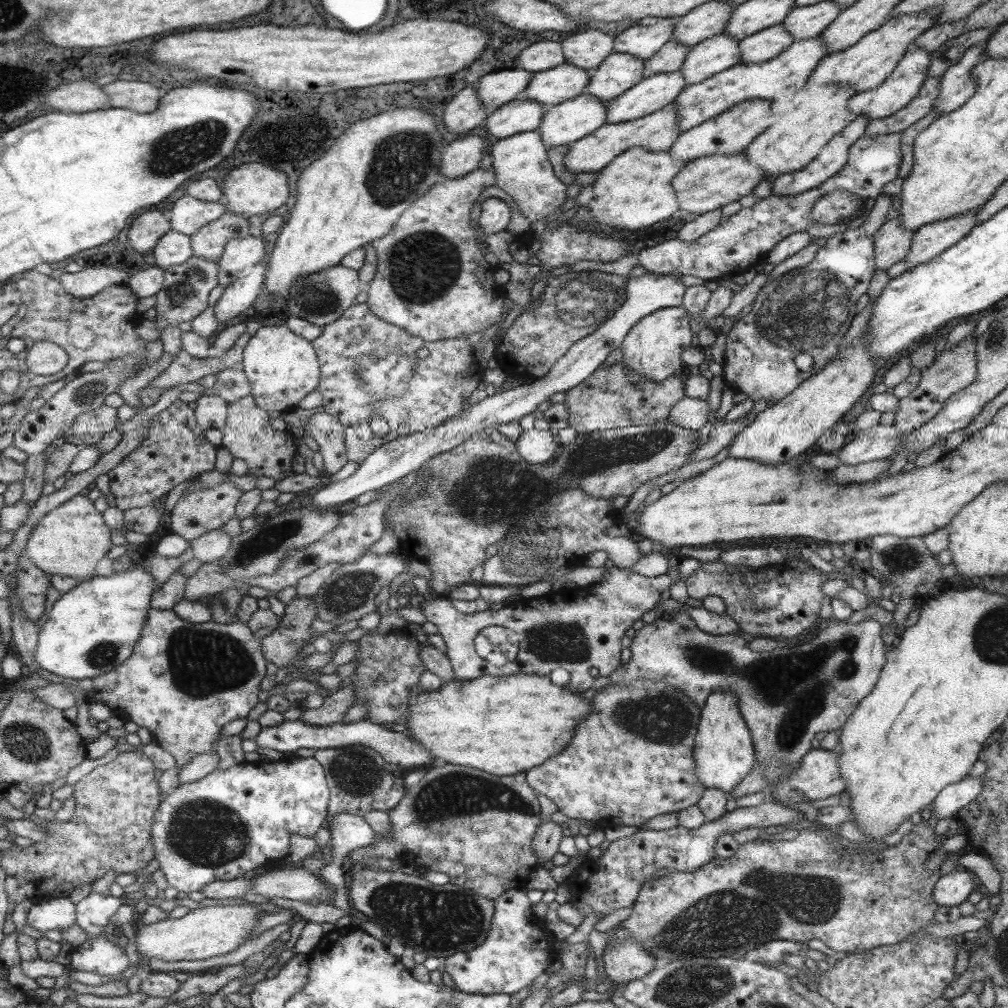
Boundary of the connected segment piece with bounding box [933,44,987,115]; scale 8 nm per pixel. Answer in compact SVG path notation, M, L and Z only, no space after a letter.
M986 44L972 46L958 60L951 63L942 78L941 92L934 104L933 111L938 114L948 114L960 109L970 100L978 89L977 79L974 78L974 68L984 62L987 57Z

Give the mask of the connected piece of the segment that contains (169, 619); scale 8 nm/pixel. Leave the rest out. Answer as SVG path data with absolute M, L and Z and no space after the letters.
M150 610L141 640L133 657L111 674L94 679L89 703L111 707L116 717L146 728L155 744L167 751L178 766L189 765L200 754L214 755L212 743L219 740L220 730L238 719L246 719L258 704L260 682L266 675L266 657L260 652L260 640L244 622L220 623L215 620L192 623L182 619L174 610Z

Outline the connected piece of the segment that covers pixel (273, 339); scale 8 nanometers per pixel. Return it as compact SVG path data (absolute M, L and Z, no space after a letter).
M264 324L243 351L242 369L250 381L251 395L266 412L280 414L294 408L321 382L321 362L308 339L293 334L286 325Z

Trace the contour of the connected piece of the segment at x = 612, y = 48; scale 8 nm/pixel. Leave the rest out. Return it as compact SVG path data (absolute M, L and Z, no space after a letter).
M588 30L588 32L574 34L574 36L566 38L561 45L566 58L566 63L581 67L582 70L592 71L593 69L598 68L598 66L606 60L606 57L608 57L610 53L616 52L616 36L612 35L610 32L602 34L600 30Z

